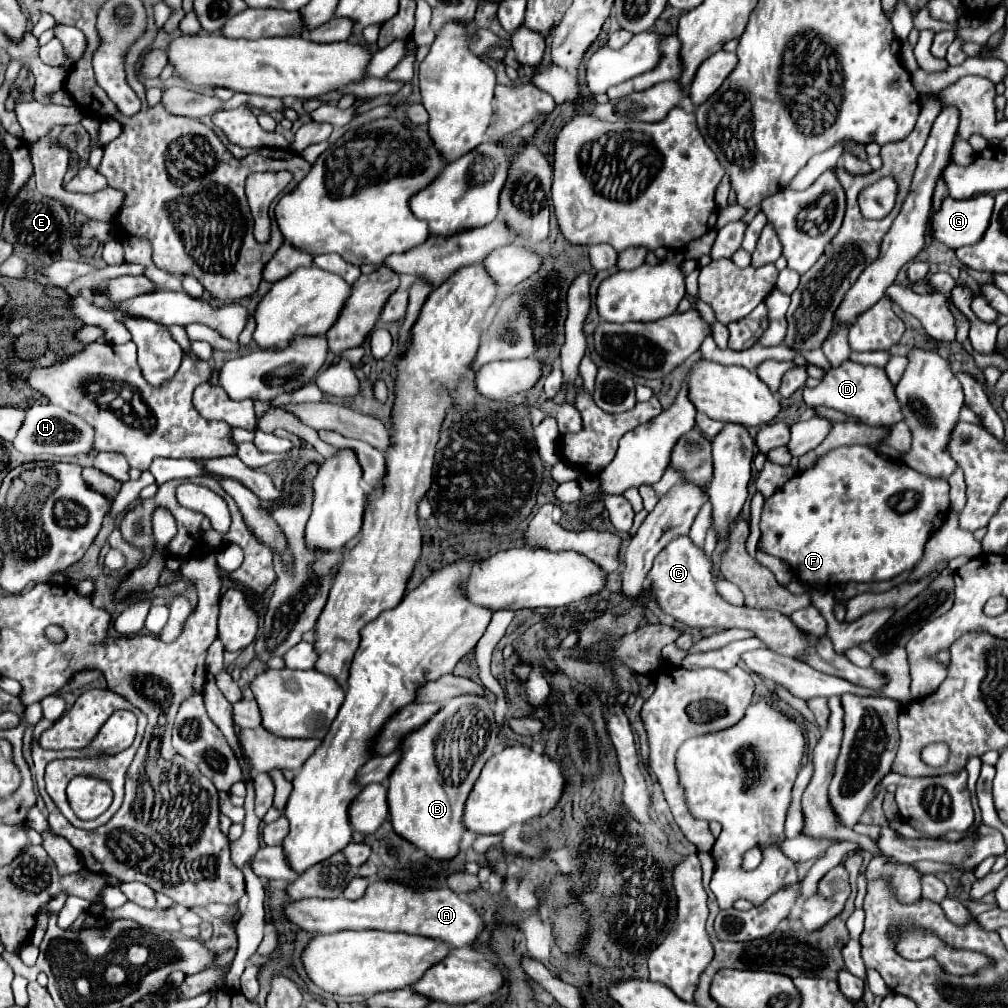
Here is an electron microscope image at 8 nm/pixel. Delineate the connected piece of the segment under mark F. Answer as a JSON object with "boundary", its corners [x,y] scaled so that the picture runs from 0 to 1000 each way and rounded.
{"boundary":[[[860,441],[830,443],[818,449],[809,463],[789,469],[757,499],[753,545],[785,561],[803,582],[820,582],[856,576],[882,576],[904,566],[916,551],[920,535],[941,509],[941,479],[934,473],[912,471],[890,455],[878,455]]]}

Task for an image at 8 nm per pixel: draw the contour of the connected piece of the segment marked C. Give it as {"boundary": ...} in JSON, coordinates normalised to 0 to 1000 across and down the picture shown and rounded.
{"boundary":[[[676,531],[672,535],[668,535],[666,539],[662,539],[662,543],[650,553],[650,559],[648,559],[648,564],[644,566],[644,576],[652,588],[652,598],[658,602],[660,608],[668,610],[672,616],[678,616],[680,620],[686,620],[686,622],[717,622],[717,624],[723,624],[723,622],[735,622],[735,624],[745,624],[749,626],[749,630],[769,648],[775,648],[775,650],[781,650],[781,652],[787,652],[787,654],[793,654],[801,660],[805,660],[807,664],[814,666],[814,668],[820,668],[820,670],[828,670],[828,672],[834,672],[834,674],[840,674],[844,678],[850,678],[854,682],[862,682],[862,684],[868,684],[872,686],[876,682],[876,672],[870,670],[864,662],[860,664],[854,664],[850,660],[846,660],[838,650],[830,650],[826,646],[826,640],[822,638],[822,632],[820,630],[814,630],[814,632],[809,632],[809,630],[803,630],[799,626],[795,626],[793,622],[789,622],[789,618],[773,608],[773,606],[767,606],[767,604],[749,604],[749,602],[744,602],[748,604],[743,604],[743,602],[729,602],[721,596],[717,596],[711,586],[709,586],[709,580],[707,580],[707,572],[705,572],[705,557],[699,549],[697,543],[691,543],[684,531]]]}

